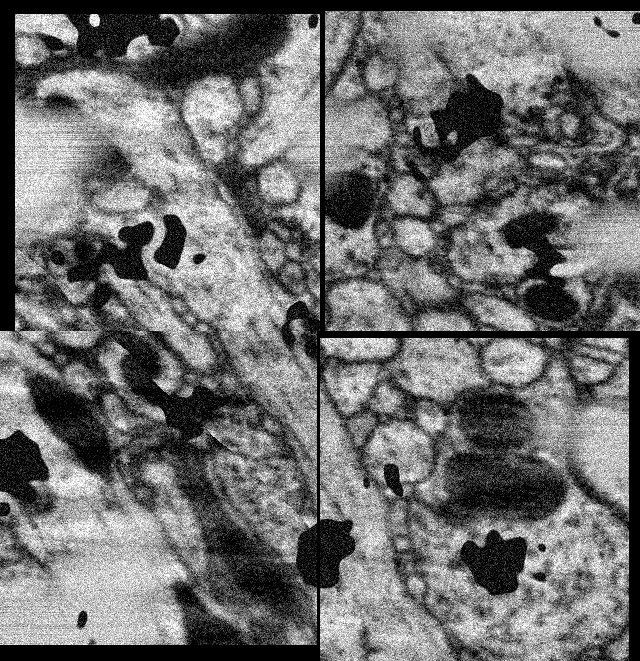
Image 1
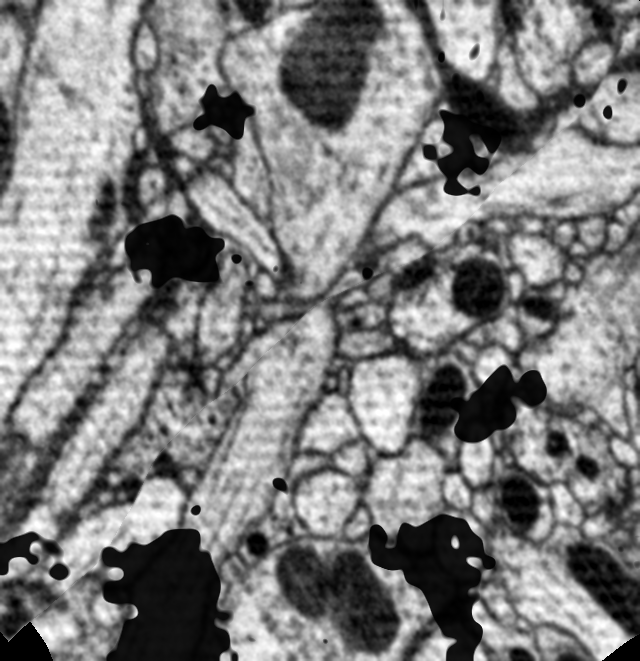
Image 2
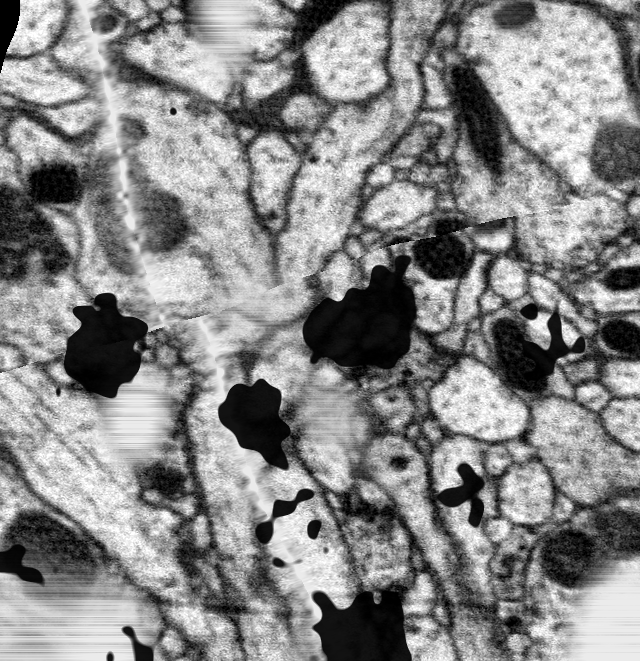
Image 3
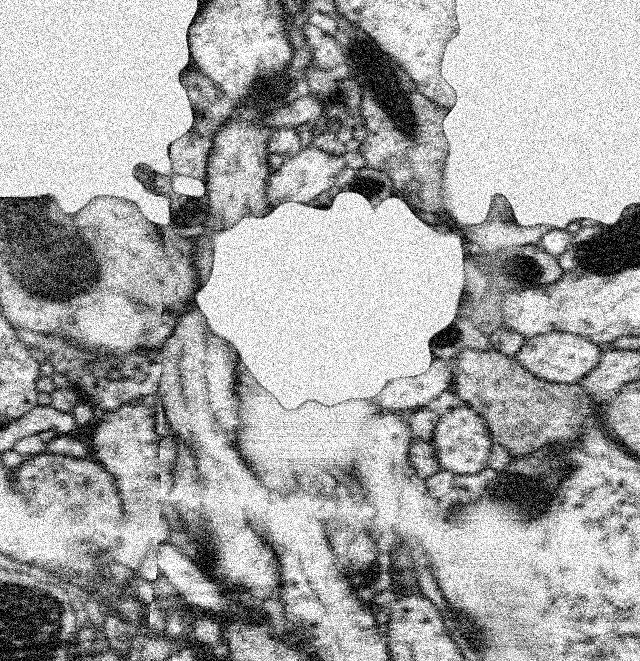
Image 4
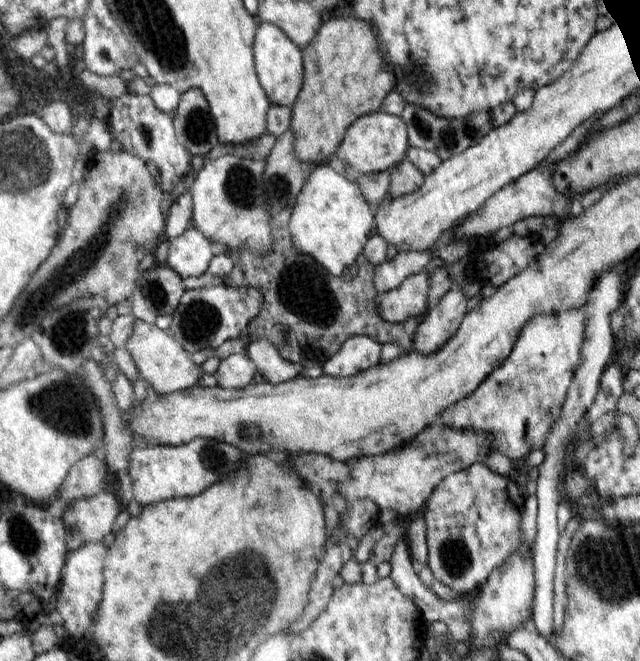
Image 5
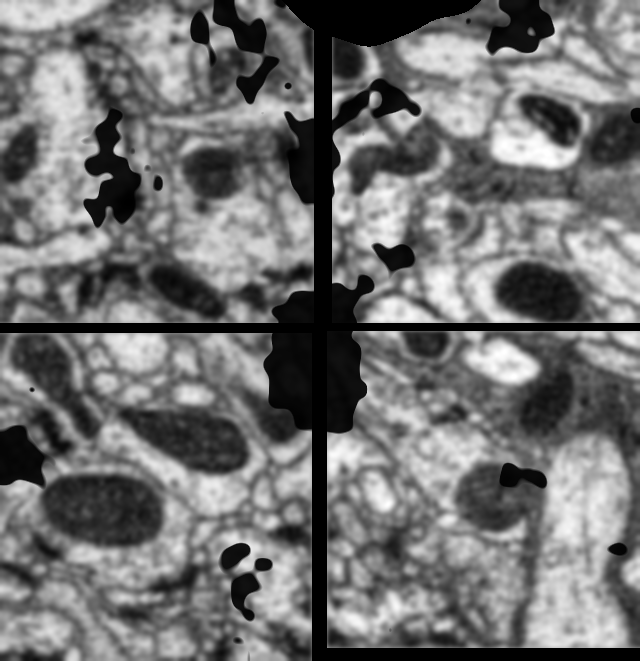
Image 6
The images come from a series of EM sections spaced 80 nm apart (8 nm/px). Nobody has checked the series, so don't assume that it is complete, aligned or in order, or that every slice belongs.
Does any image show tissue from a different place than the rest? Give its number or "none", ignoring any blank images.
6

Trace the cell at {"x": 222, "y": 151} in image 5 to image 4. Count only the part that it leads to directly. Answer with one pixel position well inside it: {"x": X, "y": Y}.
{"x": 487, "y": 316}

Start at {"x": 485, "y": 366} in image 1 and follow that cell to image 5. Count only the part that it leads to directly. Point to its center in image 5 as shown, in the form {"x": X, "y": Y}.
{"x": 278, "y": 69}

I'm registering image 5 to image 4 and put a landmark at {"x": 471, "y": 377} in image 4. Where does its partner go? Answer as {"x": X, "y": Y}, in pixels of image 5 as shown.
{"x": 311, "y": 150}

